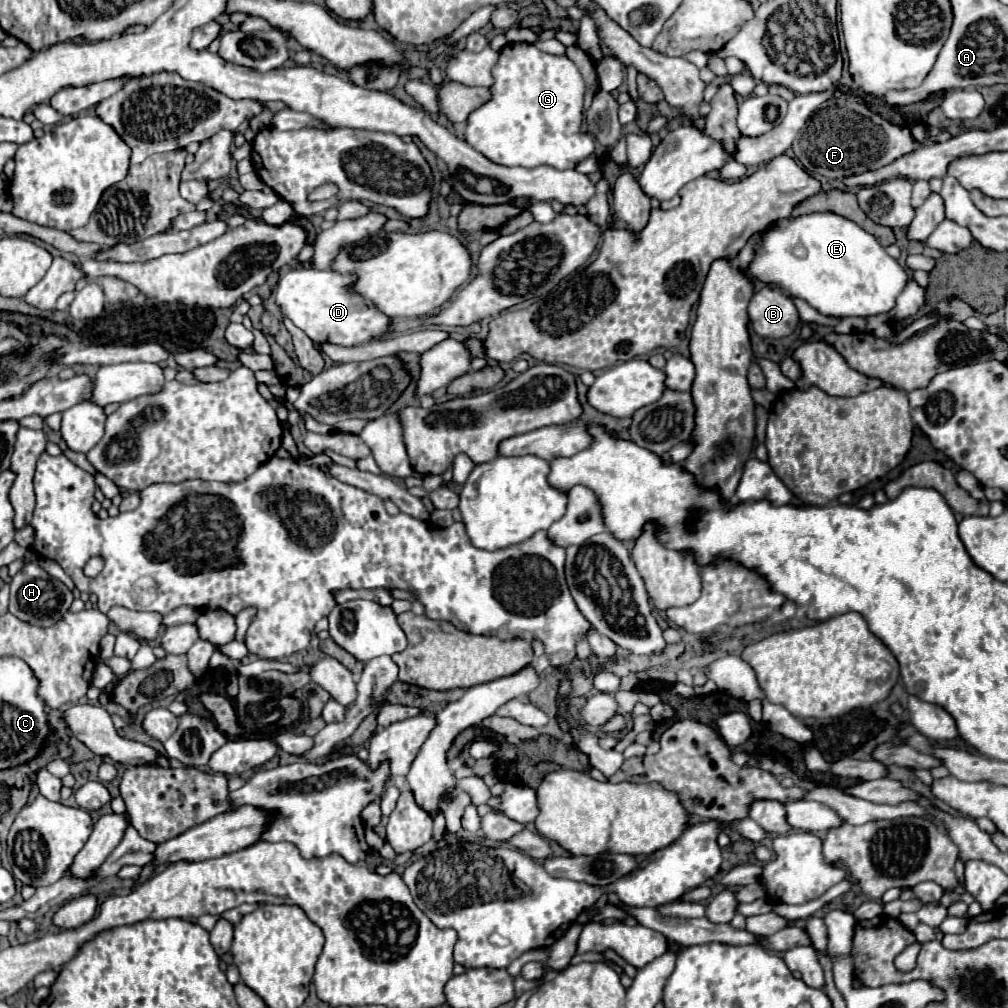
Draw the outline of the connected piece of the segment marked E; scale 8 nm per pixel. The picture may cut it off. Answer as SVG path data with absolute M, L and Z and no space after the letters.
M810 213L778 219L776 223L772 223L772 227L762 233L760 241L754 247L754 259L748 265L748 275L758 283L776 285L788 297L804 299L822 315L832 317L870 317L888 313L908 281L904 267L900 267L898 261L884 251L874 235L866 233L862 227L836 213Z

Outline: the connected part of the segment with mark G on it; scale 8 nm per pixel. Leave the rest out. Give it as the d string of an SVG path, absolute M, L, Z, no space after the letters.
M508 43L500 51L500 59L492 69L492 77L492 99L468 115L464 133L466 141L484 157L508 167L550 165L554 169L574 169L580 161L594 153L594 137L580 133L584 81L578 67L566 55L548 55L530 43Z

